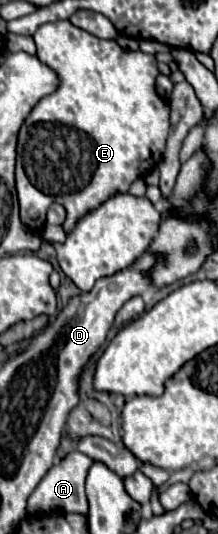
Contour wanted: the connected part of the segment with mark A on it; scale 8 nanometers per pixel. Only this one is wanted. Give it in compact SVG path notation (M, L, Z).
M68 457L68 461L60 461L58 465L54 465L46 477L38 483L38 487L34 489L34 493L28 499L28 511L36 513L38 509L42 511L60 511L60 513L80 513L80 515L88 515L88 503L86 503L86 493L84 493L84 479L86 479L86 471L90 469L90 463L94 463L90 457Z

